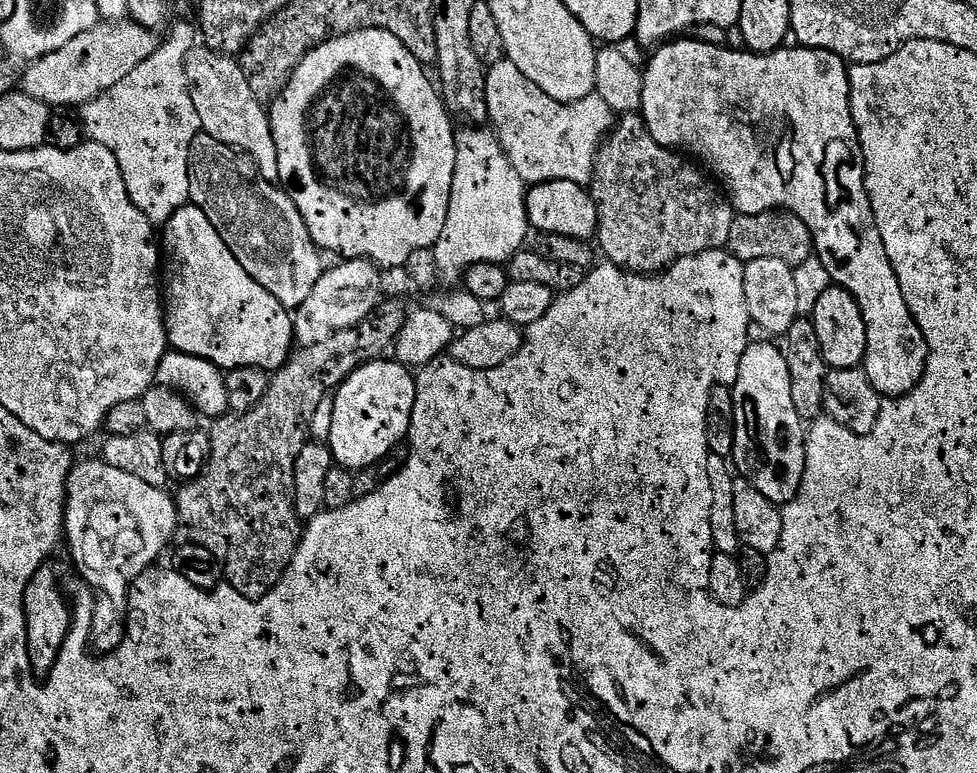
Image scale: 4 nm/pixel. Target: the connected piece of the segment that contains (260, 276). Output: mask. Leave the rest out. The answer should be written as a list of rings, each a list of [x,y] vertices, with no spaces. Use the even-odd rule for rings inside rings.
[[[199,135],[194,138],[192,145],[188,147],[188,173],[190,174],[189,201],[196,204],[206,218],[218,230],[222,242],[238,258],[238,262],[254,278],[254,282],[261,284],[266,291],[274,294],[278,302],[289,310],[295,310],[310,298],[318,278],[326,271],[325,257],[321,249],[310,238],[310,230],[306,230],[306,222],[302,214],[294,206],[294,202],[283,187],[277,186],[273,181],[262,178],[260,167],[255,164],[252,157],[240,151],[239,148],[231,148],[218,138],[210,138],[206,135]],[[203,184],[217,184],[217,188],[200,188]]]

